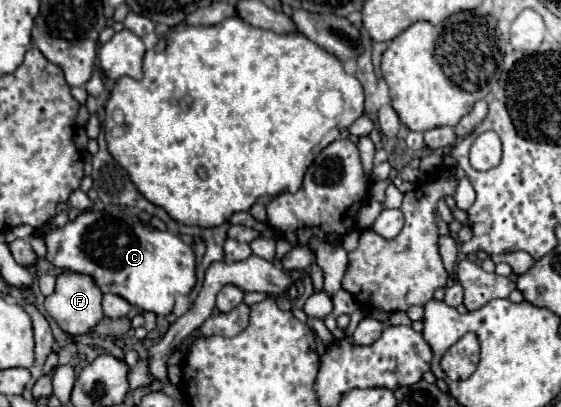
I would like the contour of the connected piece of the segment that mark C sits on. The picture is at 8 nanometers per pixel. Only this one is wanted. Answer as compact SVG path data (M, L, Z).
M89 210L73 222L43 236L47 260L55 268L83 272L95 278L103 292L125 298L131 306L167 316L177 294L189 294L197 282L195 252L177 234L143 224L125 210Z

